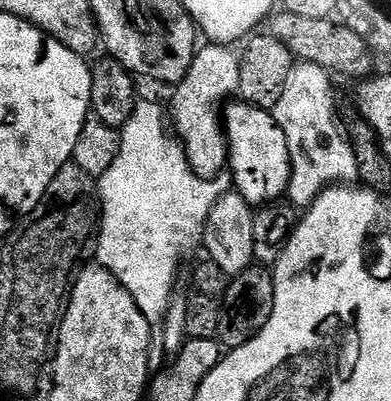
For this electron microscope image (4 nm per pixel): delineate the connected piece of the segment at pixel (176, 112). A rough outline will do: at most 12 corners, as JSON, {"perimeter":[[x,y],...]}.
{"perimeter":[[228,45],[198,48],[171,125],[200,177],[229,164],[223,106],[239,90]]}

